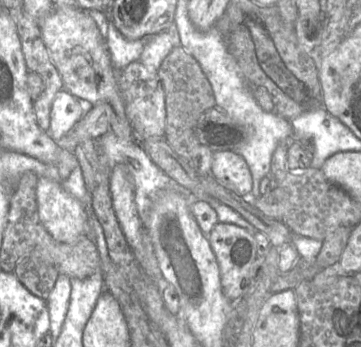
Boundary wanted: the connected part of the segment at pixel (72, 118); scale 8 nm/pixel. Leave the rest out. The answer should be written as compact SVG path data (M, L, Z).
M66 90L59 91L52 103L48 133L55 141L66 136L85 112L80 100Z

